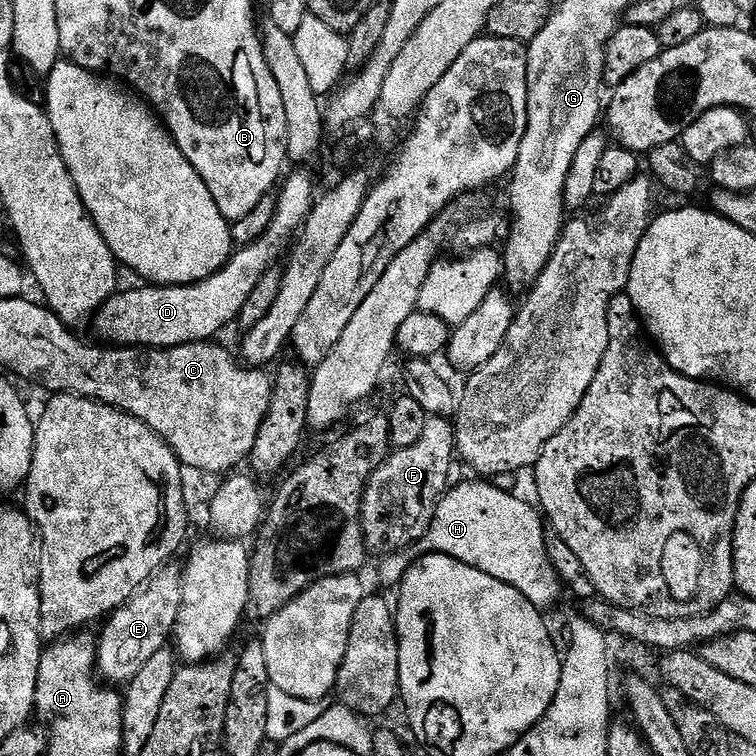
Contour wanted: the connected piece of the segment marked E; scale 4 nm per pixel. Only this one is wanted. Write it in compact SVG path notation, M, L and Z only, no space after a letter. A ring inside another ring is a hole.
M169 563L136 595L107 617L103 625L104 633L99 633L96 646L96 667L105 681L116 686L127 685L134 674L138 674L138 670L142 670L142 666L146 666L146 662L150 662L150 658L158 654L158 650L169 647L176 631L178 610L182 606L183 585L181 565Z

